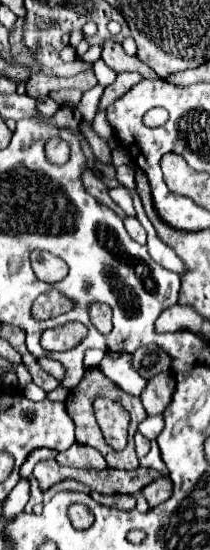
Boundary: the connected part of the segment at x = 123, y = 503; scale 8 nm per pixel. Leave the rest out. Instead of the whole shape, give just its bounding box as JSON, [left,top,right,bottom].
[91,492,135,510]

